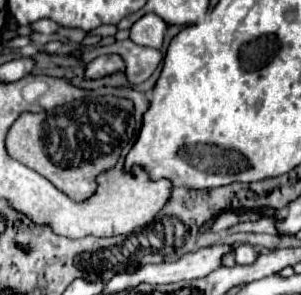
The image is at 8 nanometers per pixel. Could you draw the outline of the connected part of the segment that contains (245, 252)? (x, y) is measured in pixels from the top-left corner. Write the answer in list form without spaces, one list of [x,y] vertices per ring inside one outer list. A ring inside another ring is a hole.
[[[242,244],[236,248],[236,264],[252,264],[258,258],[258,252],[250,244]]]

